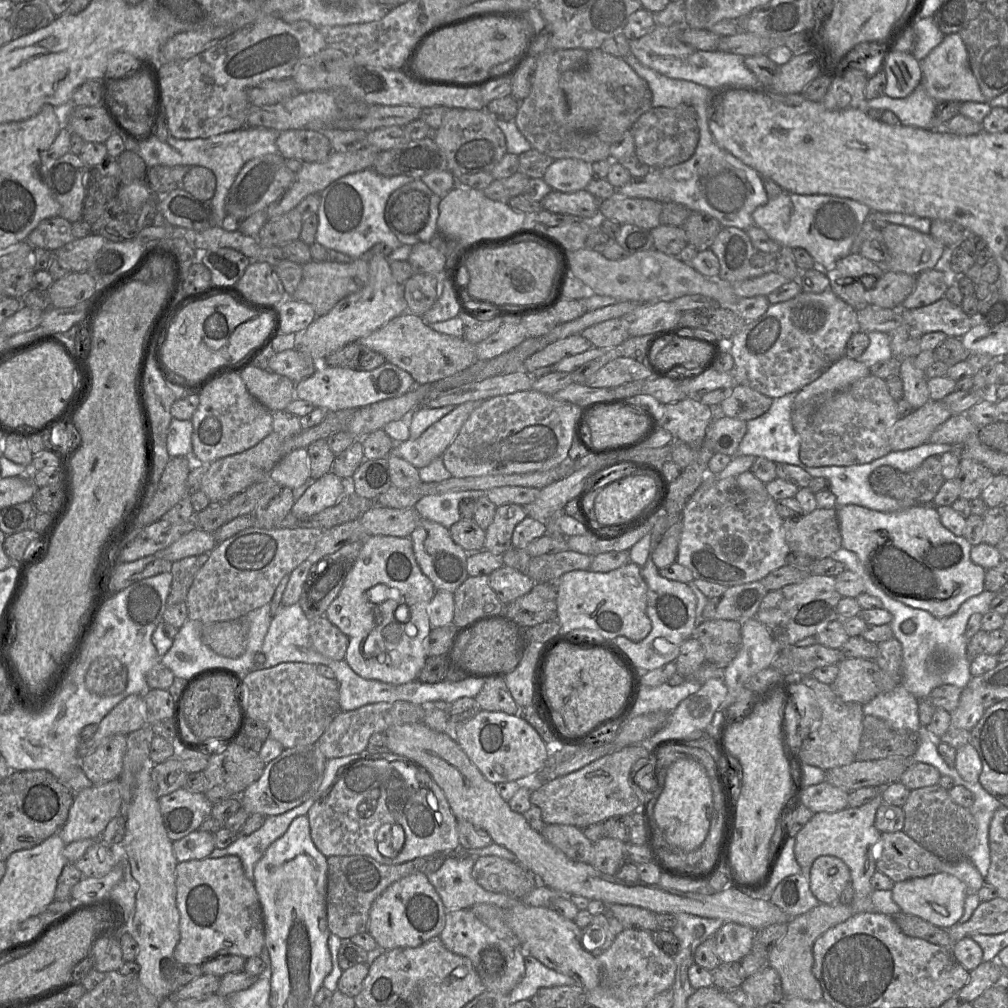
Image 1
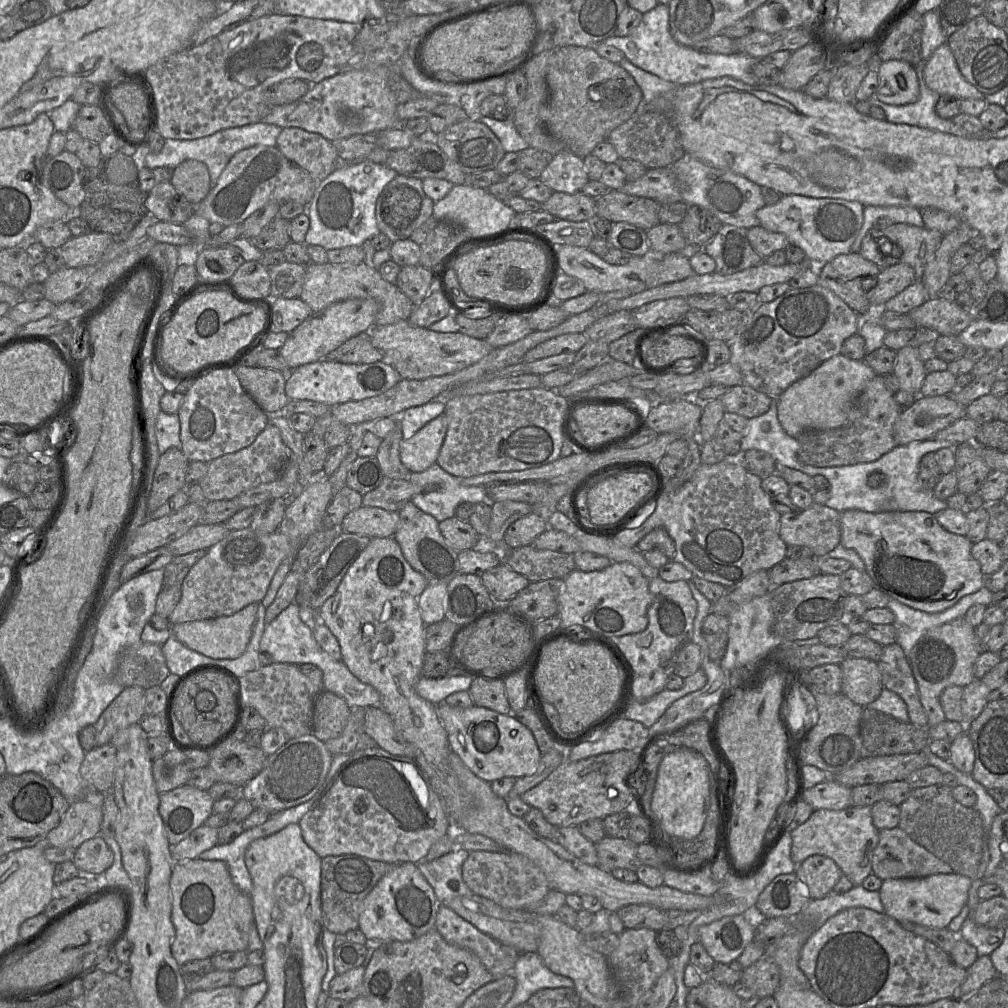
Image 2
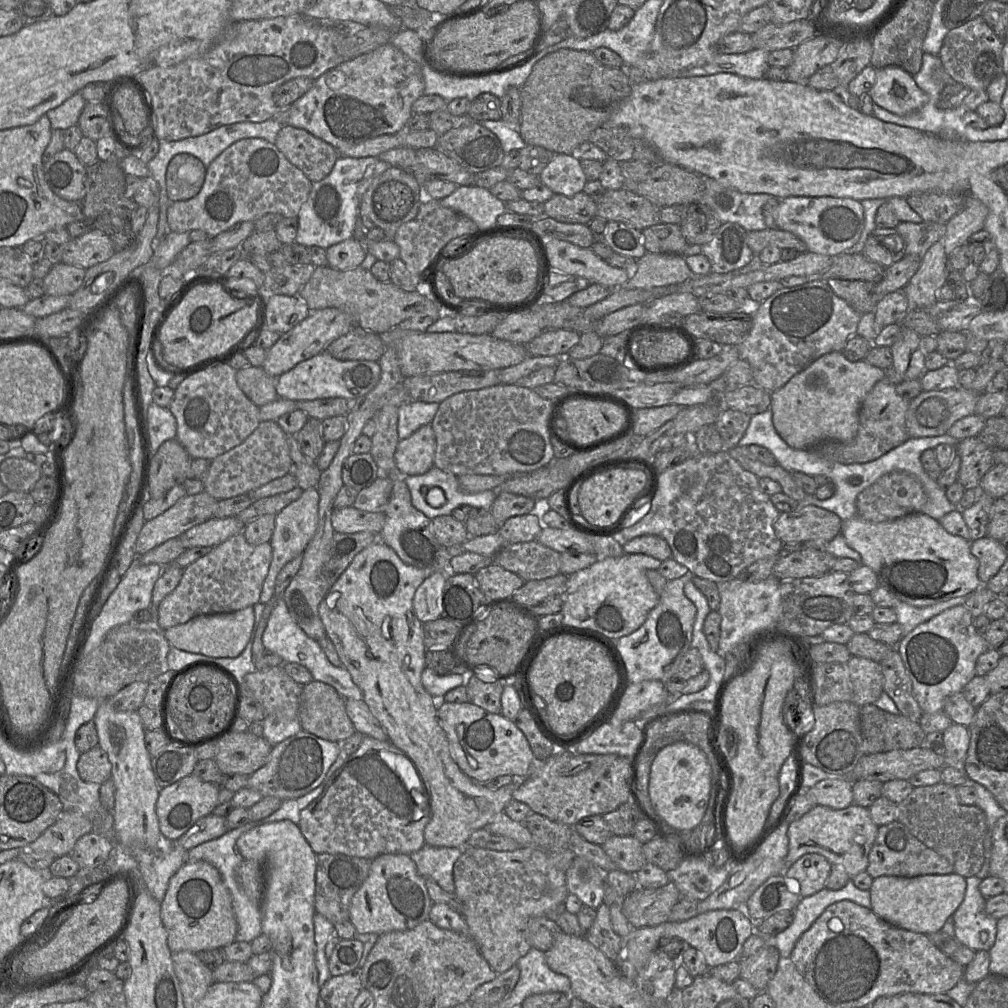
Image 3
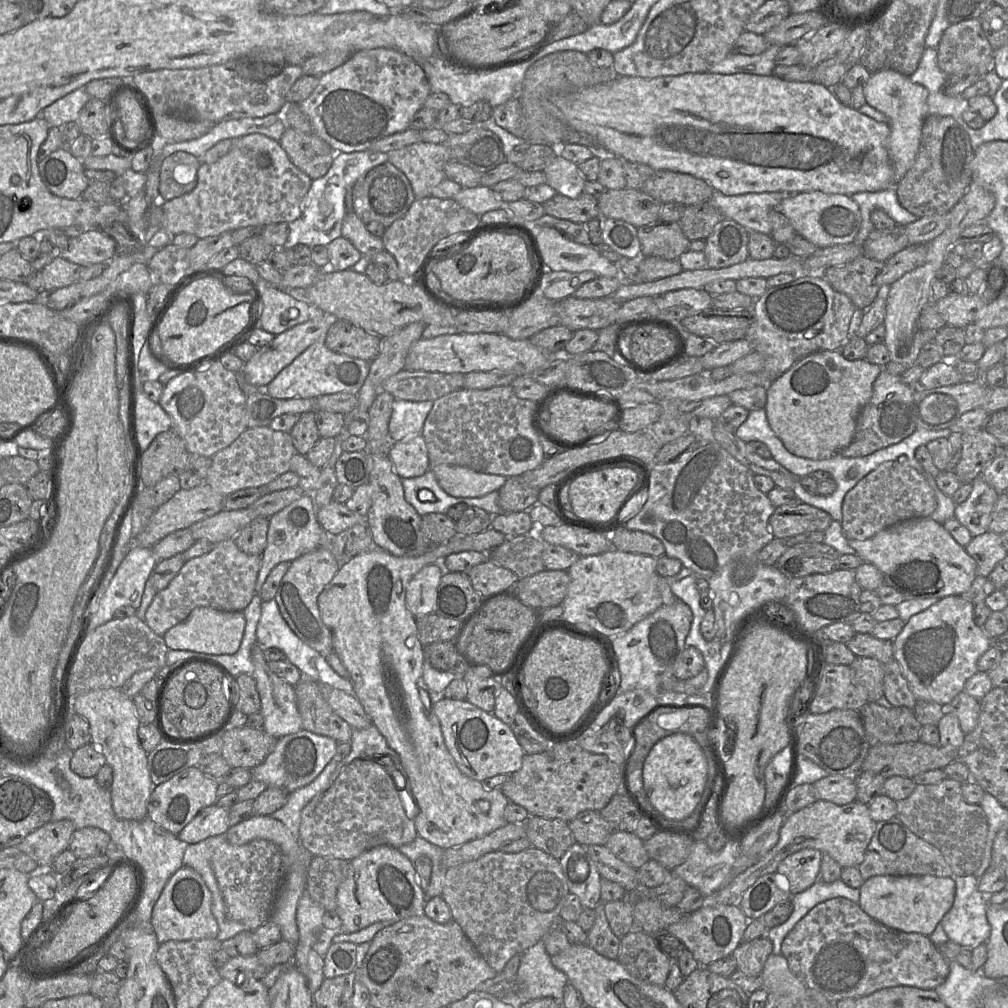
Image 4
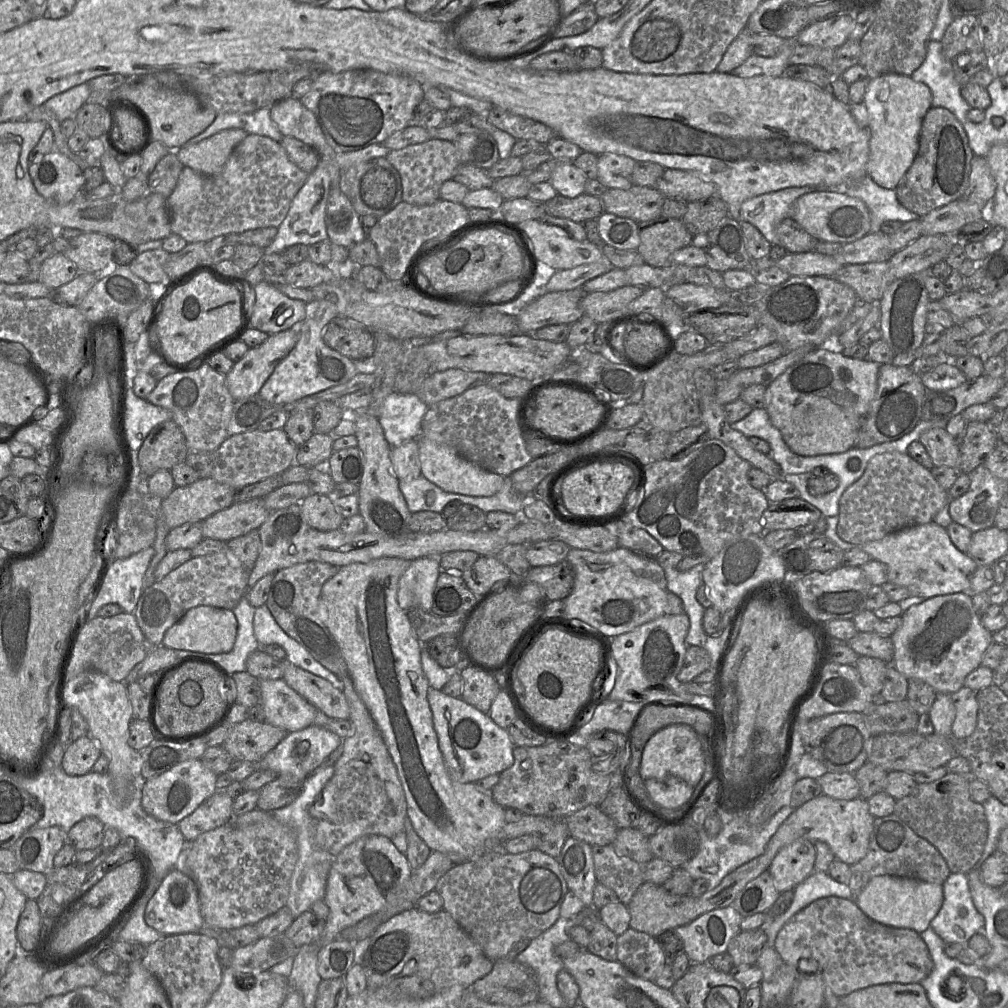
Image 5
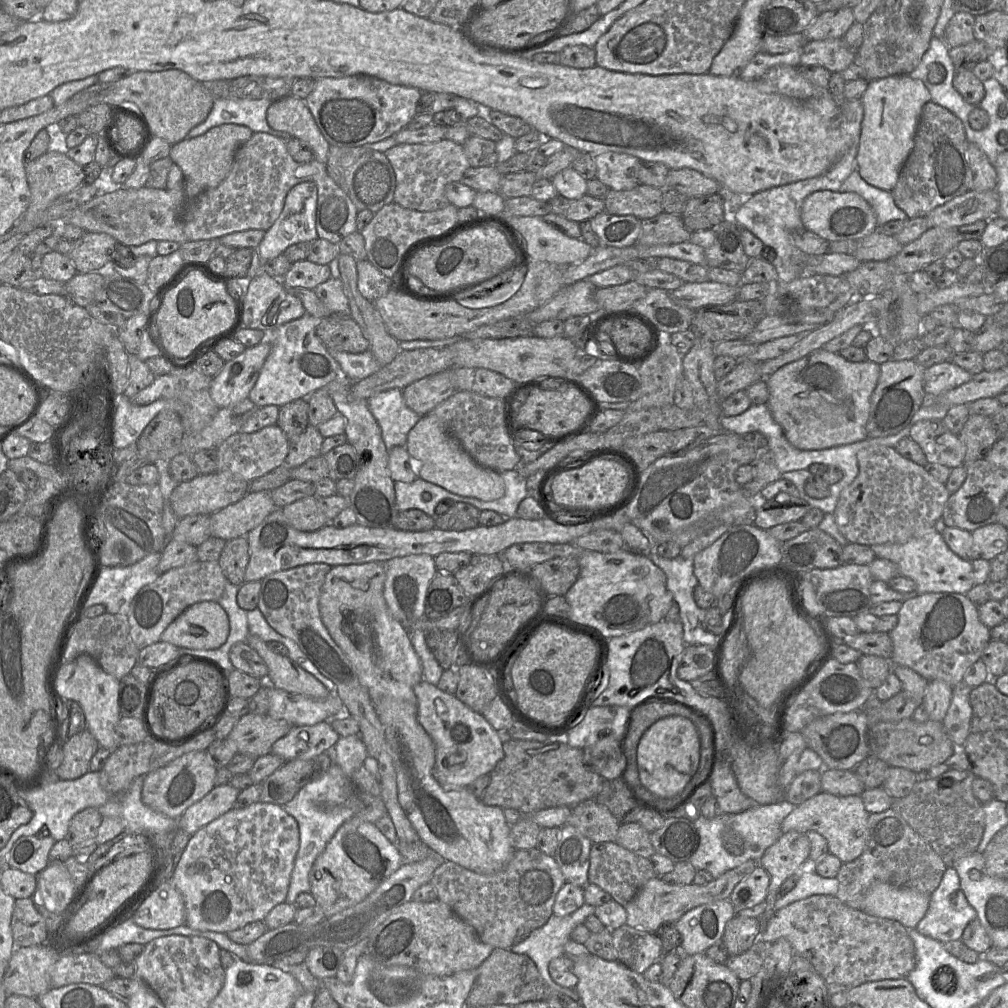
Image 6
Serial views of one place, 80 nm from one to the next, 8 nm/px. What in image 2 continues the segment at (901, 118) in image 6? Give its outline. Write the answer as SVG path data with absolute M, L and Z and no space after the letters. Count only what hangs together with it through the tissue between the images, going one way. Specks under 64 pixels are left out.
M901 60L877 62L879 75L877 98L886 104L904 105L919 99L919 81L915 68Z

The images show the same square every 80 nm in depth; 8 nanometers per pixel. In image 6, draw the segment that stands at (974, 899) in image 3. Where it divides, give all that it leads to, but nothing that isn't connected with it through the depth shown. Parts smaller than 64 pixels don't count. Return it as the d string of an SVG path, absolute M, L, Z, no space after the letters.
M947 867L939 886L930 894L925 916L915 929L940 942L961 940L966 925L975 919L977 913L961 888L957 871Z

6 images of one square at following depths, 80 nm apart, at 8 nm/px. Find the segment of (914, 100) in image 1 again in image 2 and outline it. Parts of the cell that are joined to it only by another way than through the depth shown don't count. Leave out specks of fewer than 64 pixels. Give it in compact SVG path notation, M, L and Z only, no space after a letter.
M921 60L914 68L919 81L919 99L910 104L890 105L881 102L877 95L868 99L869 104L884 110L886 119L892 123L904 123L918 127L938 130L944 133L964 137L968 131L958 126L952 119L941 118L936 112L936 104L940 94L931 90L925 81L924 68L927 60Z

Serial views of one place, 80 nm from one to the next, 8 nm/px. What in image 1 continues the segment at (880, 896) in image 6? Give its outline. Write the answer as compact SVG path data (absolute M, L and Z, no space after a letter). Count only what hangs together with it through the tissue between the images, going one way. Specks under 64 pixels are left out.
M937 873L895 883L891 889L893 901L905 914L917 916L930 924L950 929L959 923L964 912L967 886L947 873Z

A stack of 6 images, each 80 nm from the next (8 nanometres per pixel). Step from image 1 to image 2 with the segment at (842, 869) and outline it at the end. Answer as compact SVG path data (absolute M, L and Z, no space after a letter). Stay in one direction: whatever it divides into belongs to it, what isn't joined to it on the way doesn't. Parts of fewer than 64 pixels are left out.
M813 855L797 866L795 875L803 884L808 897L816 900L830 894L843 873L832 859Z

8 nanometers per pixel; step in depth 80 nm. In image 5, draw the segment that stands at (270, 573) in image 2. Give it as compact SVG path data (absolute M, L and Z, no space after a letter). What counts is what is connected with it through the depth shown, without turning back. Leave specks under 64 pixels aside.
M227 547L215 553L200 557L192 557L163 579L155 581L150 587L143 590L133 611L136 621L146 640L153 646L162 645L165 632L173 626L191 608L197 606L213 606L233 610L248 591L250 571L246 570Z

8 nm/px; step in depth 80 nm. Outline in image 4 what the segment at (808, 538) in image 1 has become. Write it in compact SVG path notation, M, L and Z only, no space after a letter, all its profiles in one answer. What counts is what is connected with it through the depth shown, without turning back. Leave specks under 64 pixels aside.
M801 502L776 507L769 527L775 538L787 539L804 532L825 532L832 521L827 512Z

